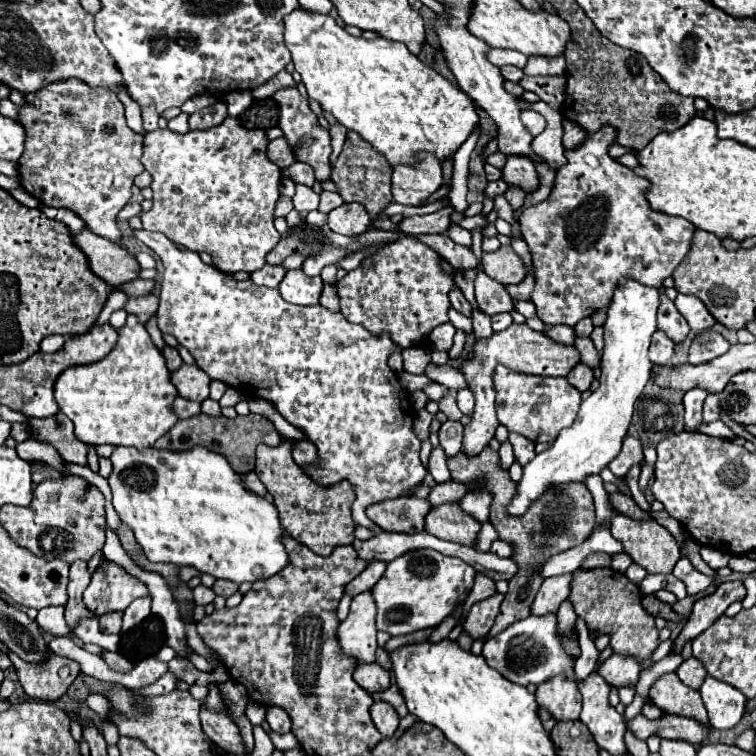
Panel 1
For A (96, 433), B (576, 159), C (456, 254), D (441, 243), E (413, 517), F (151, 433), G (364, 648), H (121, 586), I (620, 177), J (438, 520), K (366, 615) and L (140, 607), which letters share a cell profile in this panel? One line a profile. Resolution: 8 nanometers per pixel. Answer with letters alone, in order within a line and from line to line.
A F
B I
C D
E
G K
H
J
L

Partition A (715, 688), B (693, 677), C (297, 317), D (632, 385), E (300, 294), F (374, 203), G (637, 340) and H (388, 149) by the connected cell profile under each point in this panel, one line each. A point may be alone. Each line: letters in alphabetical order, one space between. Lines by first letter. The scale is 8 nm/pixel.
A
B
C
D G
E
F
H

